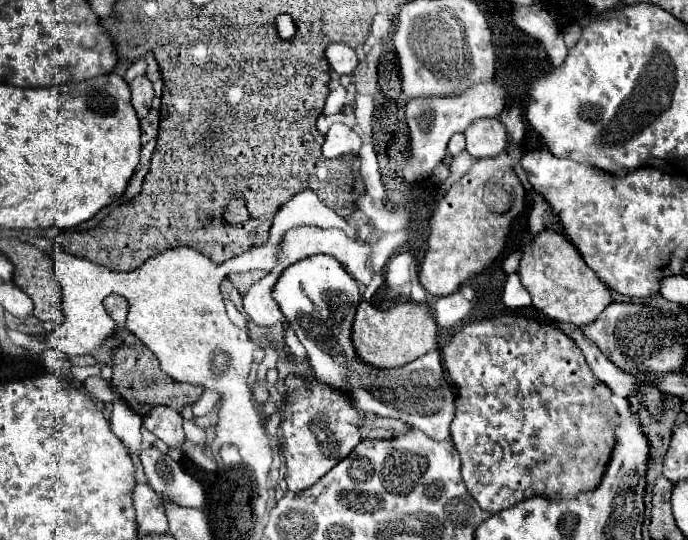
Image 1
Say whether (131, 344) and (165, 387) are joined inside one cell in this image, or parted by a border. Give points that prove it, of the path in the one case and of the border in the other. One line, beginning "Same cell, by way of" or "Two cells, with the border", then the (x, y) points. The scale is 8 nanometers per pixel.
Same cell, by way of (160, 379)

